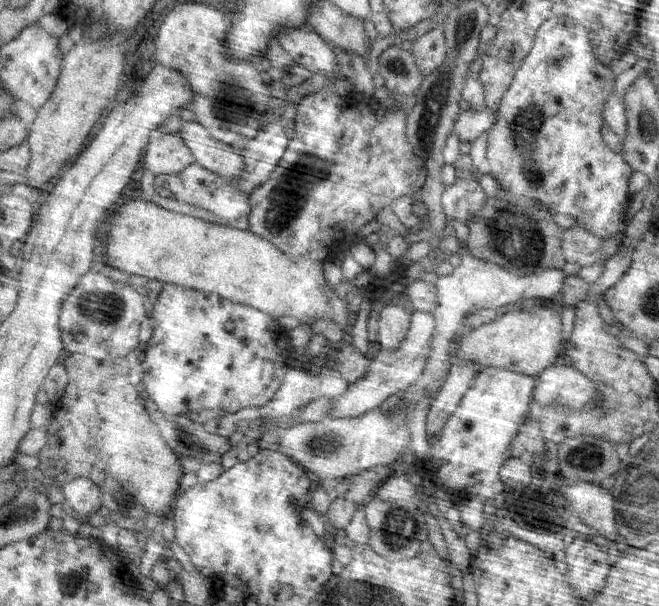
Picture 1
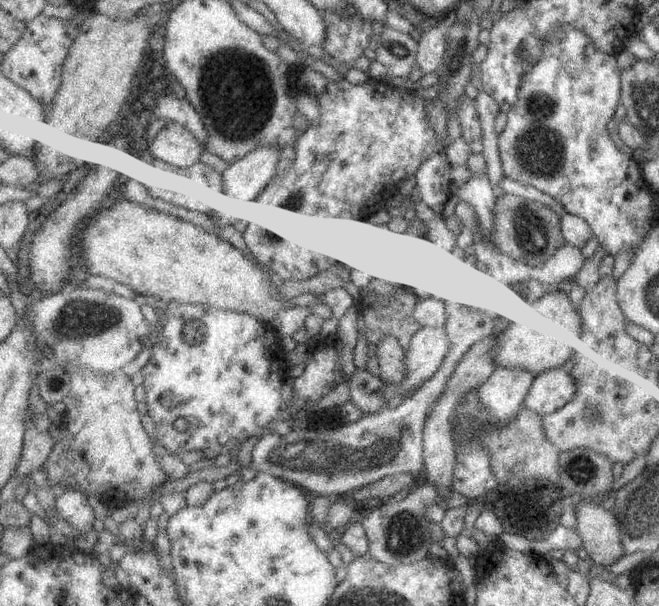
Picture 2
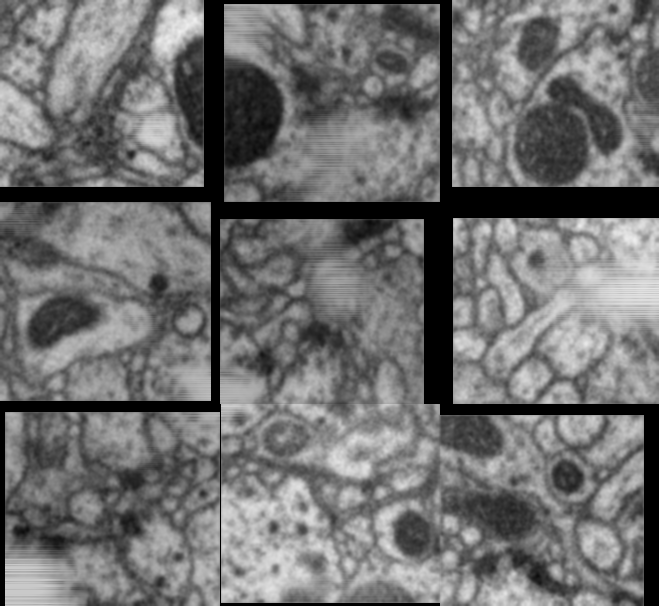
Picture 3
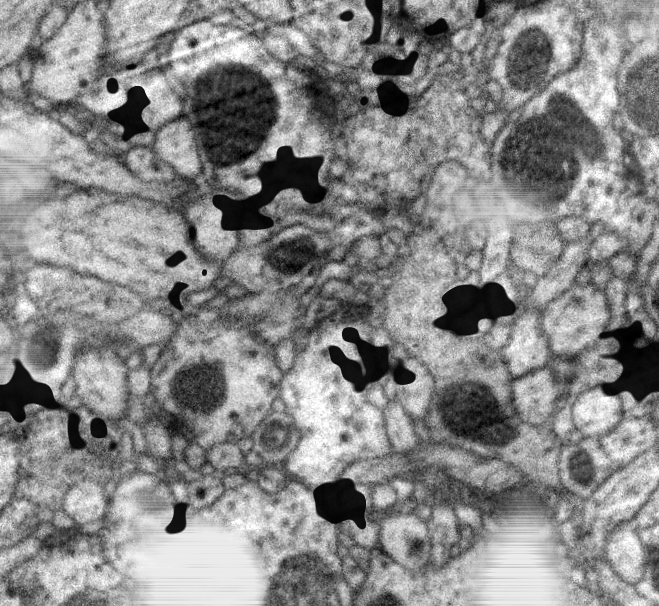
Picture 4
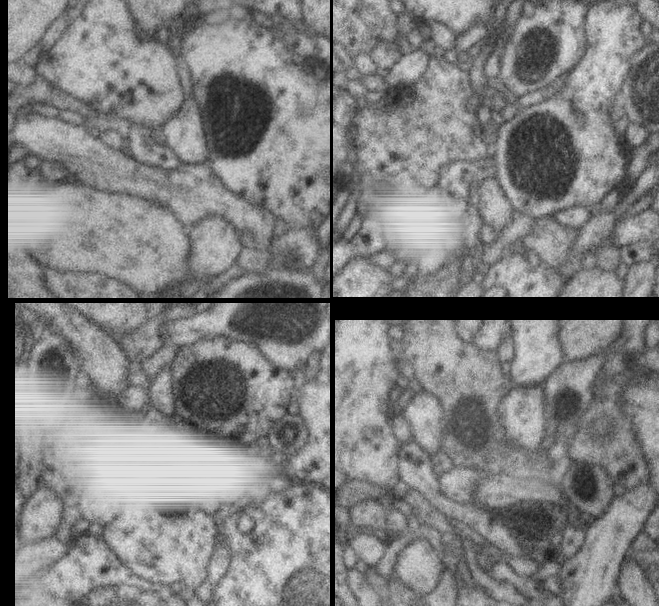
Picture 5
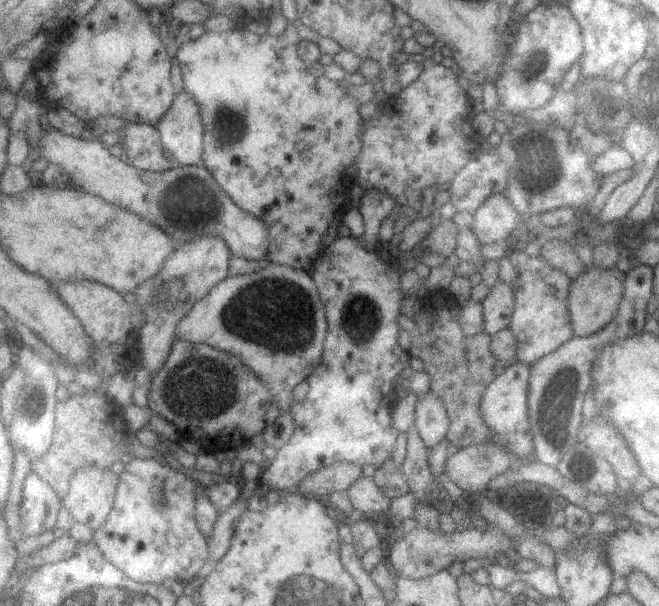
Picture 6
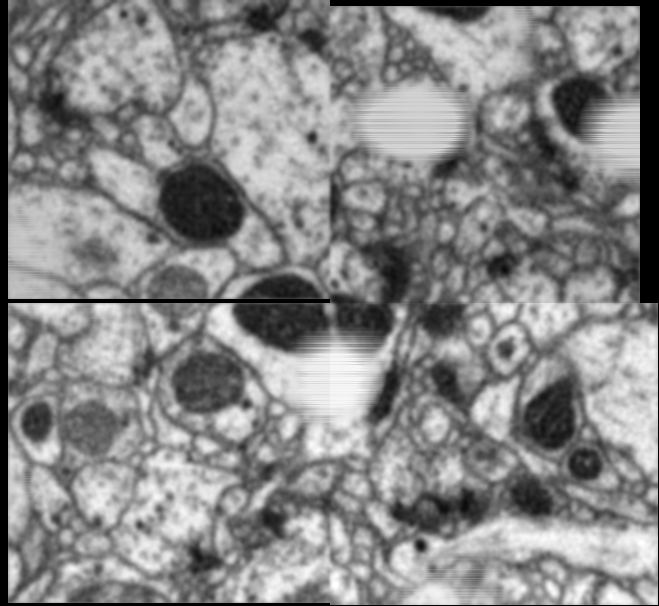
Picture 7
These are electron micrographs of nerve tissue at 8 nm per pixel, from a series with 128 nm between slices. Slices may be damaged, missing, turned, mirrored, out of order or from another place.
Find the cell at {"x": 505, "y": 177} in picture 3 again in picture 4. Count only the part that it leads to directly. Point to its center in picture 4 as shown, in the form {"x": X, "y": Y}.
{"x": 497, "y": 258}

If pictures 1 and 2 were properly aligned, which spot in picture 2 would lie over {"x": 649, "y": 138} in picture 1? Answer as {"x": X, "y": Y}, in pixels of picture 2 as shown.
{"x": 650, "y": 136}

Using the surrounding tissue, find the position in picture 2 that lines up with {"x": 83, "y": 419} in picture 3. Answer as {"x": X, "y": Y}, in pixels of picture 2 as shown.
{"x": 75, "y": 419}

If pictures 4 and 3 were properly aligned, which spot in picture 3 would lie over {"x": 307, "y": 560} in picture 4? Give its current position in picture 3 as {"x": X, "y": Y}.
{"x": 308, "y": 557}

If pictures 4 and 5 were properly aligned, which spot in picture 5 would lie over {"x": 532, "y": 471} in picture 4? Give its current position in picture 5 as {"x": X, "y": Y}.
{"x": 537, "y": 488}

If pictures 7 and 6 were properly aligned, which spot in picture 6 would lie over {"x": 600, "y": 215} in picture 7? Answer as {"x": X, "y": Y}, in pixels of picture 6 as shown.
{"x": 619, "y": 209}

